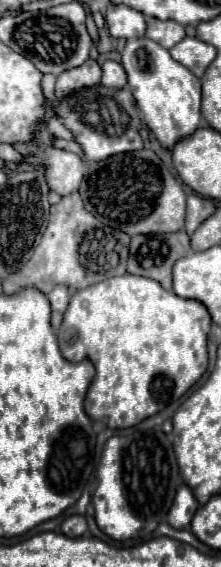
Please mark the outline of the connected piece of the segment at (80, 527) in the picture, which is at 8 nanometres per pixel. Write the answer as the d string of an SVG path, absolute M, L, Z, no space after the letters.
M69 516L65 518L65 522L61 524L61 532L65 532L65 536L83 536L87 532L87 522L85 516Z

